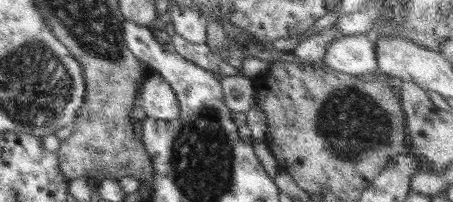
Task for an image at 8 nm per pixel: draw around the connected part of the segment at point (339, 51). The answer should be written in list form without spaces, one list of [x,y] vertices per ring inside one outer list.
[[[367,34],[336,38],[327,45],[321,62],[350,75],[367,75],[378,70],[375,39]]]

